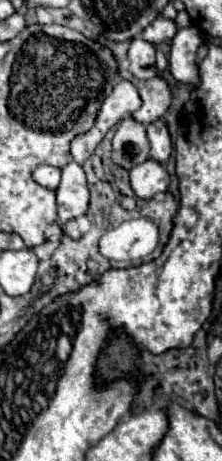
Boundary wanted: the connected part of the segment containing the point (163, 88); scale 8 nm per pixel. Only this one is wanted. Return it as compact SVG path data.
M155 75L153 79L147 79L143 83L139 81L139 93L141 93L143 105L133 113L137 121L149 125L167 113L173 93L171 93L169 83L161 75Z

